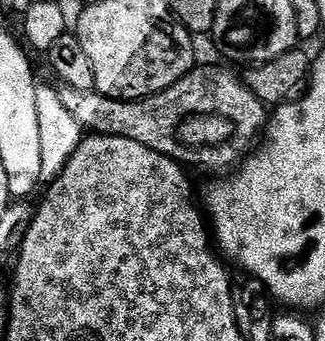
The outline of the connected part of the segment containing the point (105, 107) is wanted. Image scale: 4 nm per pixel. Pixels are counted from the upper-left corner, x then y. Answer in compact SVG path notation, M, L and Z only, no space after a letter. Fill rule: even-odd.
M195 66L175 86L147 100L116 100L107 98L96 90L84 92L67 87L62 87L60 93L63 106L71 110L75 122L79 122L79 126L86 133L98 136L122 136L131 138L131 142L143 142L143 146L169 156L182 165L194 164L201 172L232 173L250 155L251 149L258 143L267 124L267 105L245 85L240 75L236 76L225 68Z

